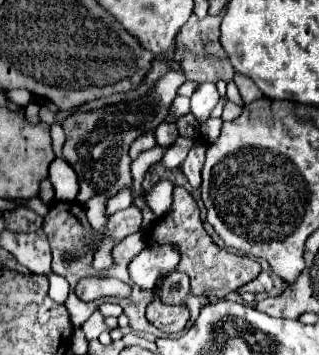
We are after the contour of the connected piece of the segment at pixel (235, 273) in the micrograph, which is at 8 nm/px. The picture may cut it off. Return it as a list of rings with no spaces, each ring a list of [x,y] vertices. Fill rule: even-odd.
[[[185,188],[173,190],[173,210],[167,216],[159,218],[153,224],[153,228],[145,234],[145,238],[149,242],[173,244],[181,250],[181,266],[177,266],[177,270],[183,270],[191,278],[193,294],[225,298],[229,292],[235,292],[237,288],[255,280],[261,274],[261,264],[257,260],[227,252],[211,240],[211,236],[205,232],[203,222],[199,218],[199,206],[195,204],[193,196]]]

